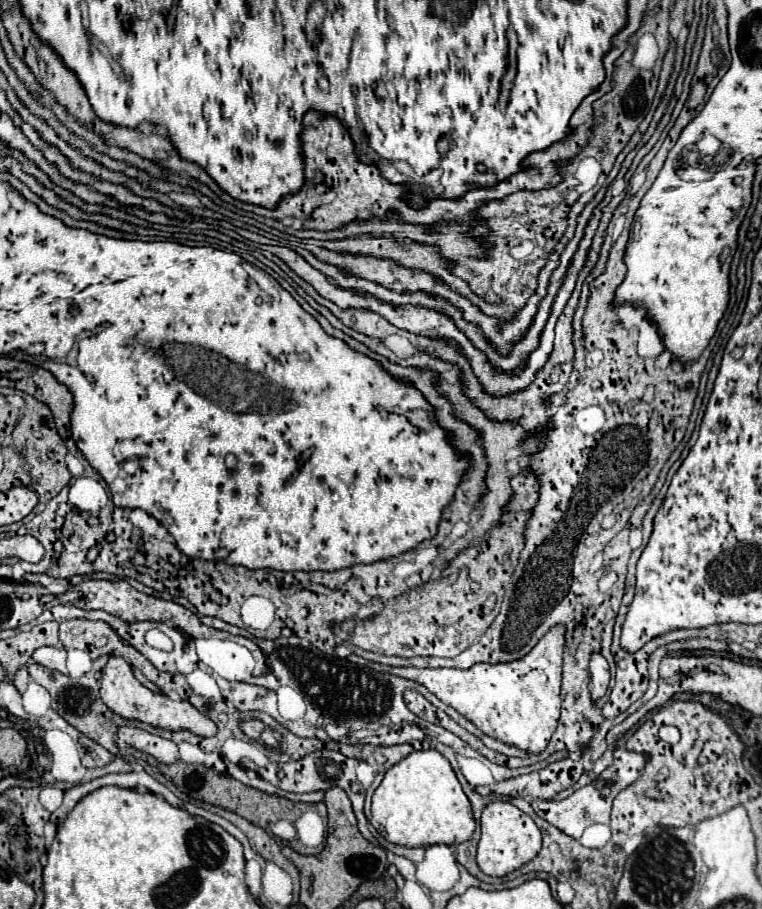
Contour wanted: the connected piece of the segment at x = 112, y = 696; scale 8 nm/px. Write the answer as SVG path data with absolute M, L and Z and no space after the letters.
M111 655L103 675L101 675L101 699L105 701L105 705L109 709L113 709L113 713L125 717L125 719L137 719L143 723L149 723L153 727L161 727L161 729L169 729L169 731L179 731L179 729L189 729L195 735L201 737L211 737L217 733L215 723L203 715L199 709L195 709L189 701L175 701L163 693L155 693L151 689L147 689L145 685L141 685L135 675L131 665L117 655Z

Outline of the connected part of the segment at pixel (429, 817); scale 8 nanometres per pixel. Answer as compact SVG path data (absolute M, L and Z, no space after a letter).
M413 751L387 769L371 803L371 825L389 841L403 847L429 847L435 843L459 845L471 839L475 819L461 783L439 751Z

